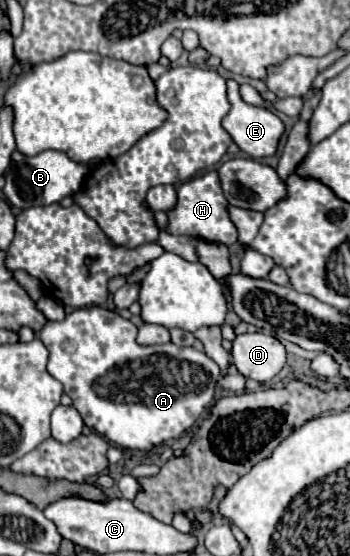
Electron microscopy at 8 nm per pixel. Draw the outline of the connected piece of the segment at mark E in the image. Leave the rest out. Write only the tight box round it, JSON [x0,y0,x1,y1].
[223,87,285,159]

